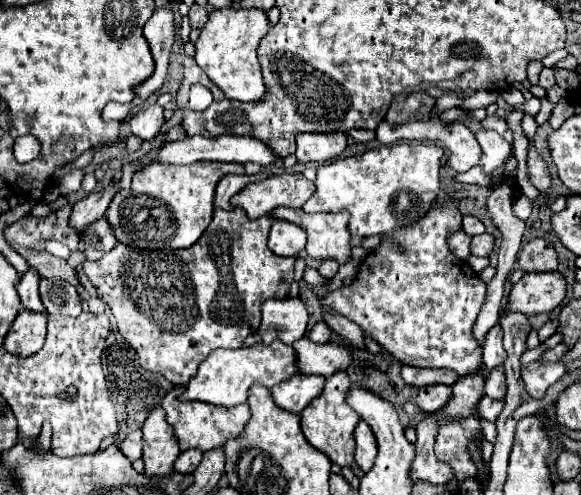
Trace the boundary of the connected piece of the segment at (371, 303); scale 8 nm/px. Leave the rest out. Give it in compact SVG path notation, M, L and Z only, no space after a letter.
M434 202L432 208L408 226L382 234L376 250L362 260L352 284L320 296L322 310L334 310L356 322L372 340L406 366L414 368L448 368L458 374L472 374L480 368L482 354L472 338L472 326L486 296L486 284L470 268L468 262L456 260L448 248L448 236L462 228L462 210L456 202Z

